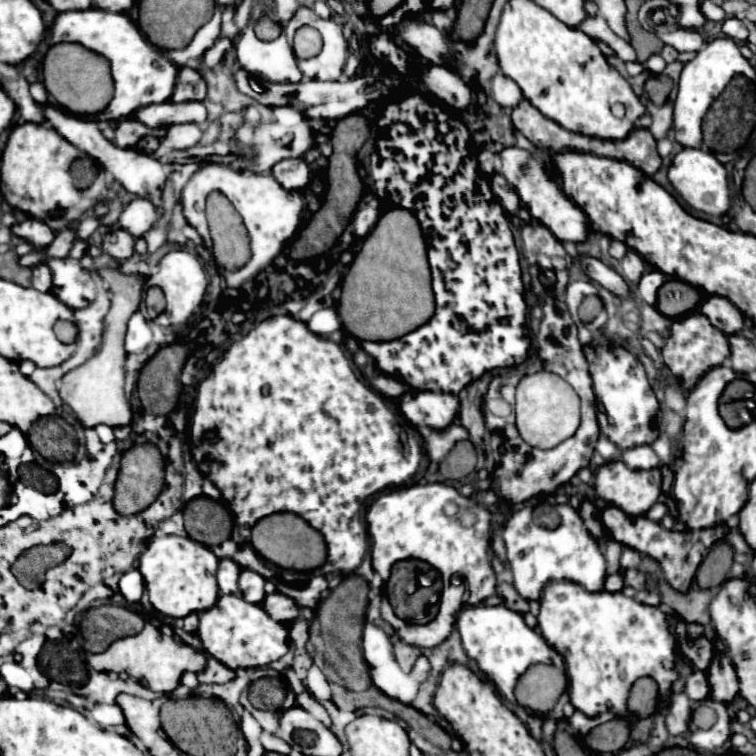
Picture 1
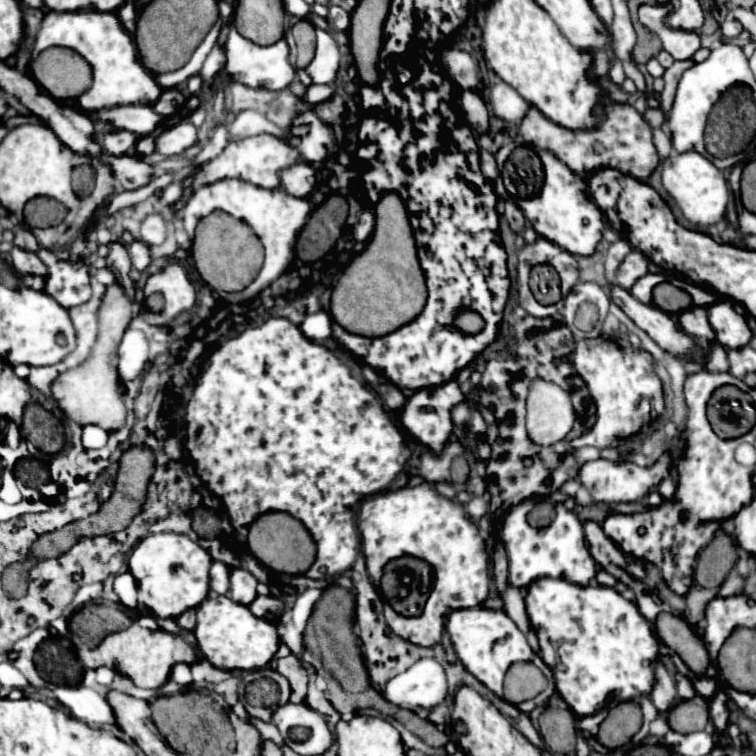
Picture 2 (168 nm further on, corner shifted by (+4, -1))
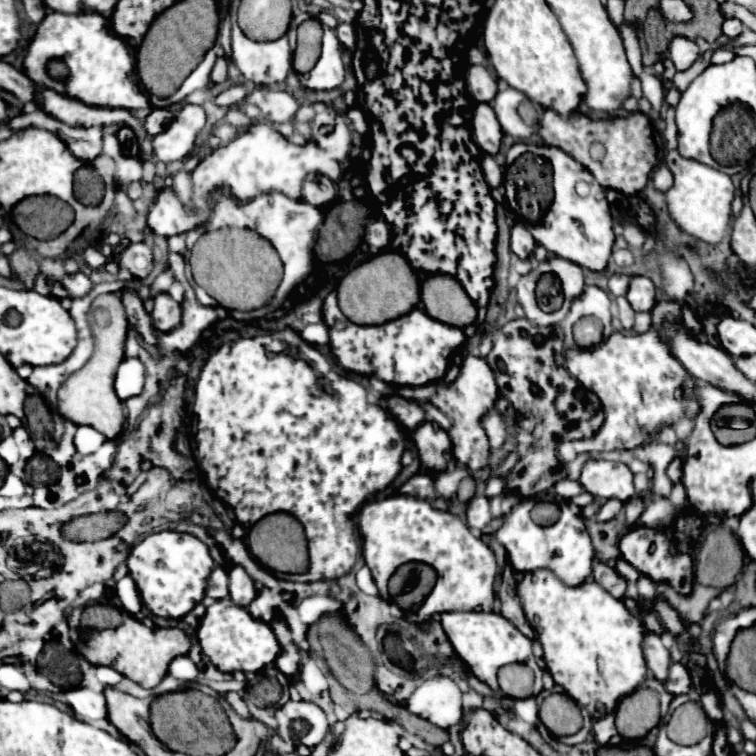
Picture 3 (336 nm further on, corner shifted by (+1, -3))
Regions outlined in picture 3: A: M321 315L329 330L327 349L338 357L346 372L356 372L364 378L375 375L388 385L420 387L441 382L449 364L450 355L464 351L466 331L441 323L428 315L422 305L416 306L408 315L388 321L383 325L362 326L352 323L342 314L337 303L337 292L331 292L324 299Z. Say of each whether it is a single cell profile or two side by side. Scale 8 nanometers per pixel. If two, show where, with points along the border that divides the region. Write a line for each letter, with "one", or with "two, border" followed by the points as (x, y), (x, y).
A: one

